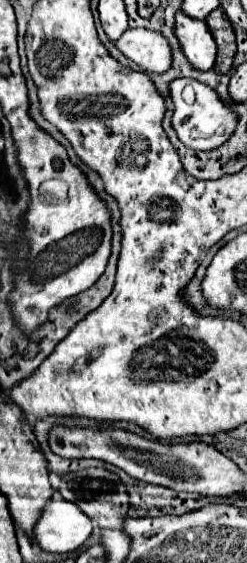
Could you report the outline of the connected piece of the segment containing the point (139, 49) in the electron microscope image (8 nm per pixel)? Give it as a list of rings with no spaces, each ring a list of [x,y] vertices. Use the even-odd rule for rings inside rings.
[[[129,28],[115,44],[127,58],[147,72],[165,72],[171,66],[171,46],[161,32]]]

